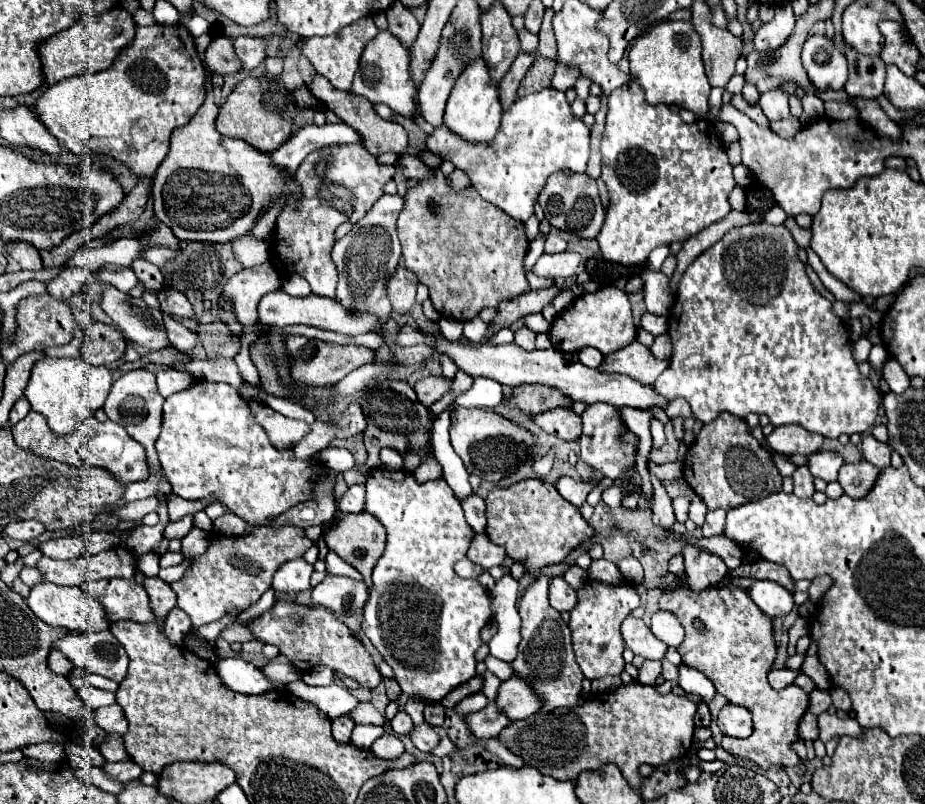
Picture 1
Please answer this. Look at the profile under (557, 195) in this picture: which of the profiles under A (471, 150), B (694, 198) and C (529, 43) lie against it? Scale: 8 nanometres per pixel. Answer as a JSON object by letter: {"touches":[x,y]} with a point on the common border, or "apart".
{"A":{"touches":[556,172]},"B":{"touches":[602,223]},"C":"apart"}

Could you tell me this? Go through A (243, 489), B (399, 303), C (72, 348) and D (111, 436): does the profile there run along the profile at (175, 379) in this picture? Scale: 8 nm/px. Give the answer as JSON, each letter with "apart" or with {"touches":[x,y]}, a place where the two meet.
{"A":{"touches":[179,390]},"B":"apart","C":"apart","D":"apart"}

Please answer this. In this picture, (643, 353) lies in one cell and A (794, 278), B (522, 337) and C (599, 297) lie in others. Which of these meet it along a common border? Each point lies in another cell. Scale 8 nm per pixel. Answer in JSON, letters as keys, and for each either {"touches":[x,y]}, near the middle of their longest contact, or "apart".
{"A":{"touches":[661,372]},"B":"apart","C":{"touches":[620,348]}}

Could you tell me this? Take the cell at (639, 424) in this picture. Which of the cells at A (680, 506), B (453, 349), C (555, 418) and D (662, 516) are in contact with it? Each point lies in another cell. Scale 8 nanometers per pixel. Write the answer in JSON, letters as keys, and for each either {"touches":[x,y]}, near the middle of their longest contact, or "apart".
{"A":"apart","B":{"touches":[632,407]},"C":"apart","D":{"touches":[652,485]}}

